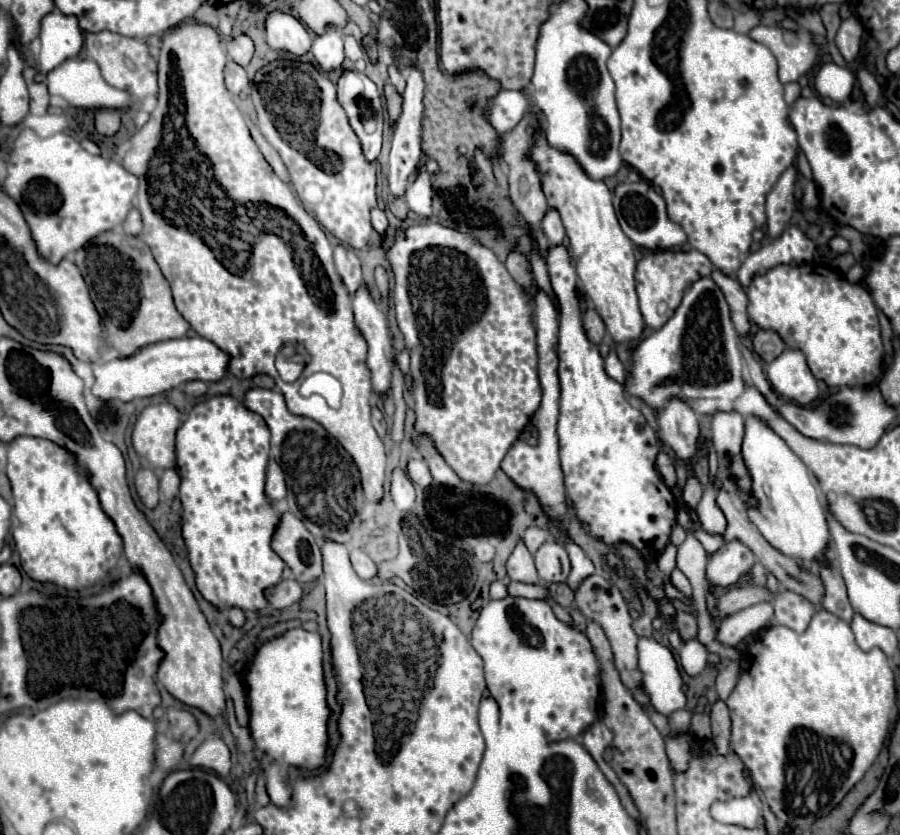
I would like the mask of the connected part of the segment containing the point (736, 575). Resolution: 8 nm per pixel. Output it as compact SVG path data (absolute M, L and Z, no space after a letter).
M738 540L724 544L718 552L708 556L706 566L706 580L710 588L728 588L740 582L740 576L744 576L752 564L756 562L752 550Z

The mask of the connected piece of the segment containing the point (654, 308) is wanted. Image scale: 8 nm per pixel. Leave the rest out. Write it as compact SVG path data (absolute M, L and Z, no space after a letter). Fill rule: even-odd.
M664 250L644 256L636 266L636 294L644 324L650 330L660 330L672 318L672 312L676 312L676 308L680 306L688 284L694 284L696 280L700 280L700 276L710 276L712 270L712 262L698 250Z

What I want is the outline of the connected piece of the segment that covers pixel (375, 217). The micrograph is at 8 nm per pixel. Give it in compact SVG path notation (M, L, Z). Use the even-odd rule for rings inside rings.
M374 208L374 210L372 210L372 228L374 228L380 236L384 236L384 232L386 232L386 228L388 228L386 214L384 214L380 208Z

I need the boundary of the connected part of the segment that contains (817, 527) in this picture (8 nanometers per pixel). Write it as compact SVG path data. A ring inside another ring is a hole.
M754 416L746 418L742 458L752 476L754 496L758 498L758 508L746 508L746 514L758 526L768 544L784 556L800 558L804 562L822 562L826 548L830 546L830 532L816 482L806 464L776 432L766 426L766 422ZM764 486L770 488L768 494L764 492Z

